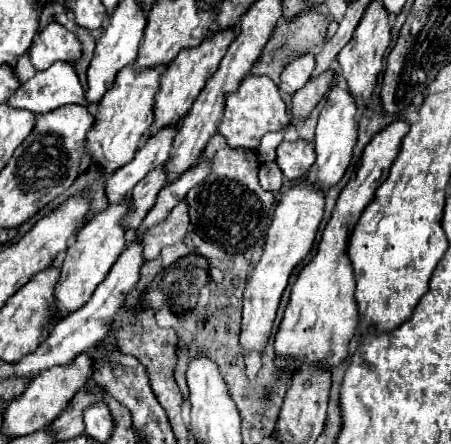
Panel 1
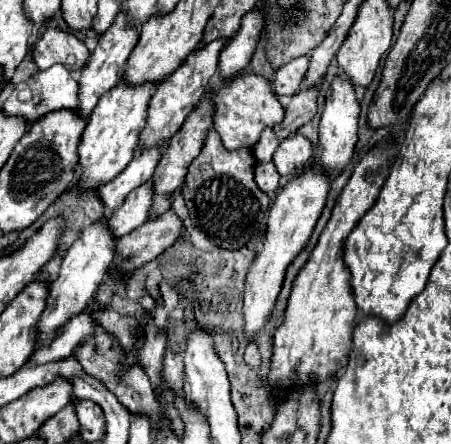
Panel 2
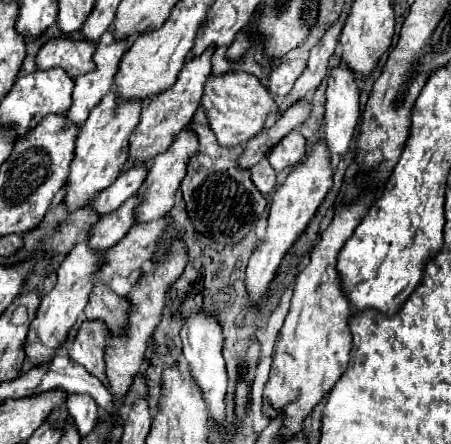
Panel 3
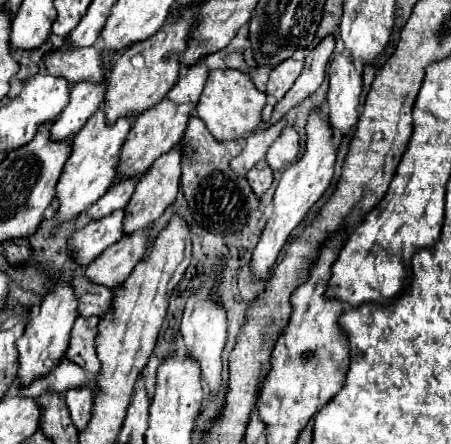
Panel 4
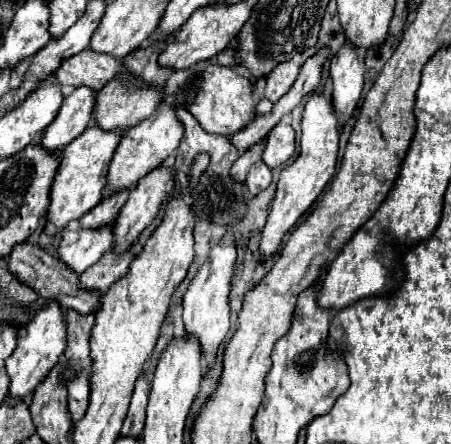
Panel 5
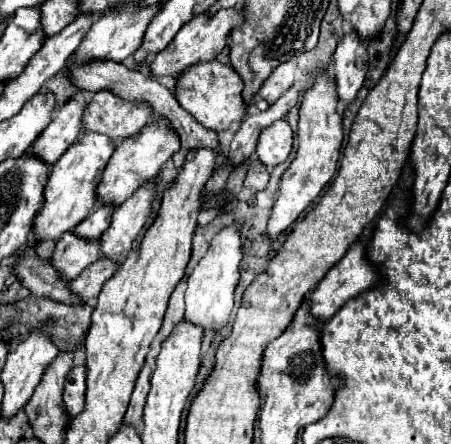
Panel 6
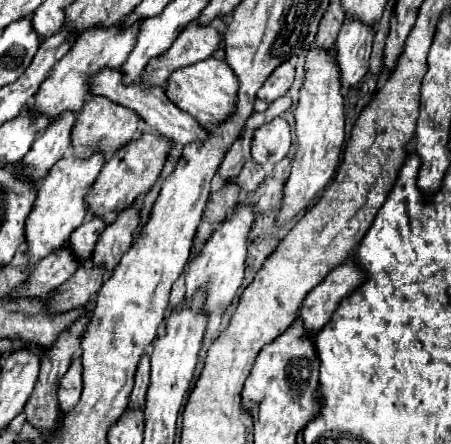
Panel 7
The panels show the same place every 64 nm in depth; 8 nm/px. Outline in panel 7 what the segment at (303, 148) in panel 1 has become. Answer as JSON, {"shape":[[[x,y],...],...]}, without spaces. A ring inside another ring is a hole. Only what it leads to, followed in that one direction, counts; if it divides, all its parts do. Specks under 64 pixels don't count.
{"shape":[[[276,118],[254,132],[252,158],[262,166],[272,166],[284,160],[292,144],[290,126],[284,118]]]}

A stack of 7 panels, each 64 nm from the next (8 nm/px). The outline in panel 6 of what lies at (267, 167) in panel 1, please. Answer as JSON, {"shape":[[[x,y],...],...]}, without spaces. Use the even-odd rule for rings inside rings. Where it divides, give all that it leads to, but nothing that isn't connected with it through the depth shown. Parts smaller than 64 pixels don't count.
{"shape":[[[256,156],[250,158],[250,168],[248,168],[248,174],[246,174],[246,180],[244,180],[244,186],[252,192],[260,192],[266,188],[270,180],[270,174],[268,170],[264,168],[264,164],[260,164],[260,160],[256,160]]]}

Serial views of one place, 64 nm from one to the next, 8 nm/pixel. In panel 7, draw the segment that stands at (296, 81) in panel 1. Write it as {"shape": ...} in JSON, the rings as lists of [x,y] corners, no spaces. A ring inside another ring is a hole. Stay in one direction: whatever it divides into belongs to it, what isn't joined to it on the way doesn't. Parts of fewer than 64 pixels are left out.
{"shape":[[[284,62],[268,76],[264,86],[258,90],[258,98],[266,102],[274,102],[276,98],[288,92],[292,82],[294,82],[294,66],[290,62]]]}

